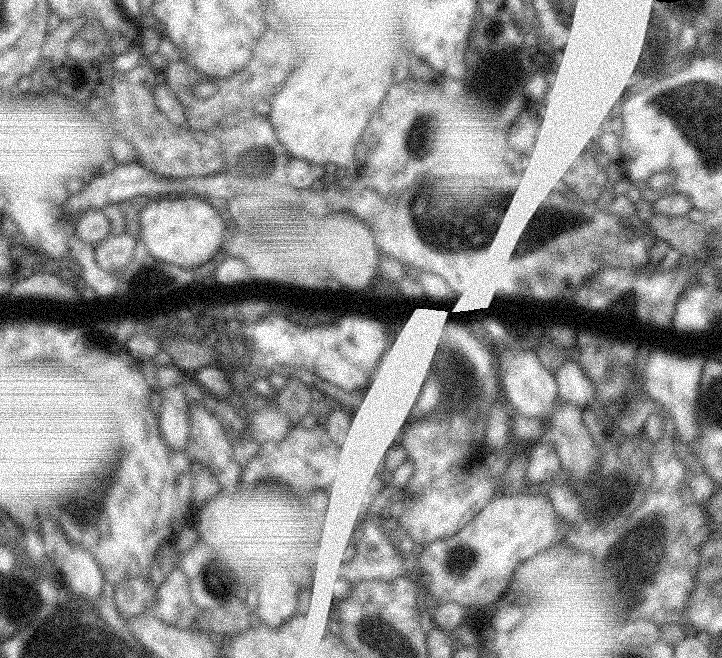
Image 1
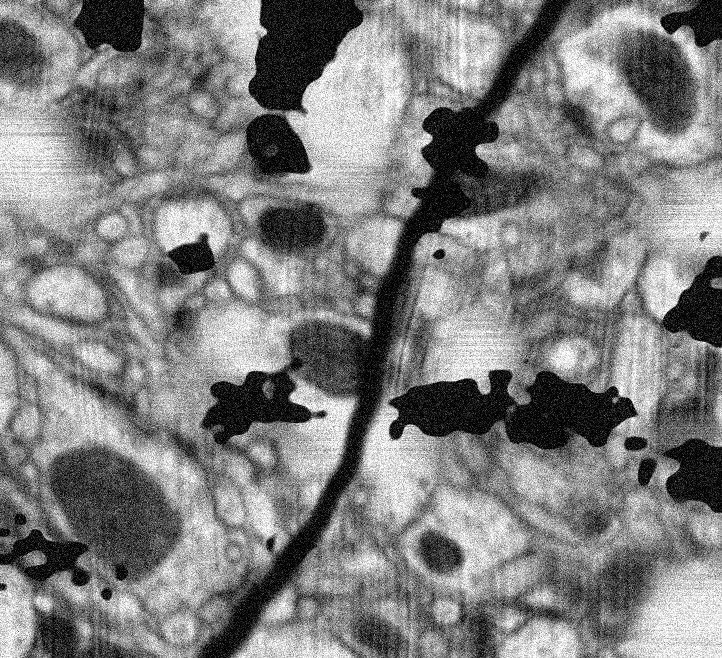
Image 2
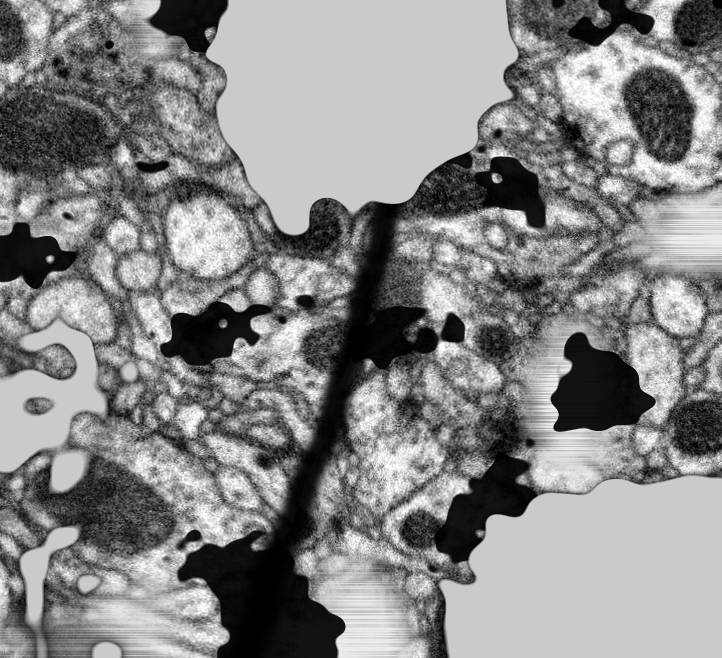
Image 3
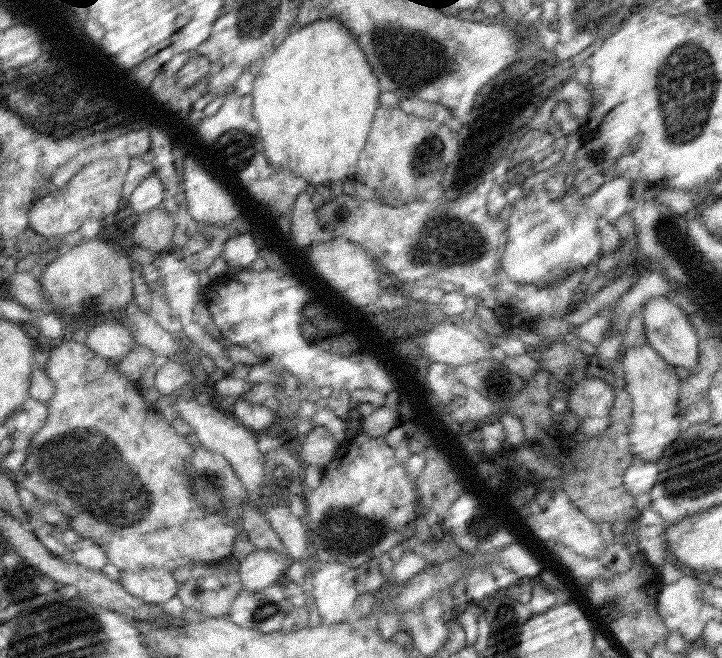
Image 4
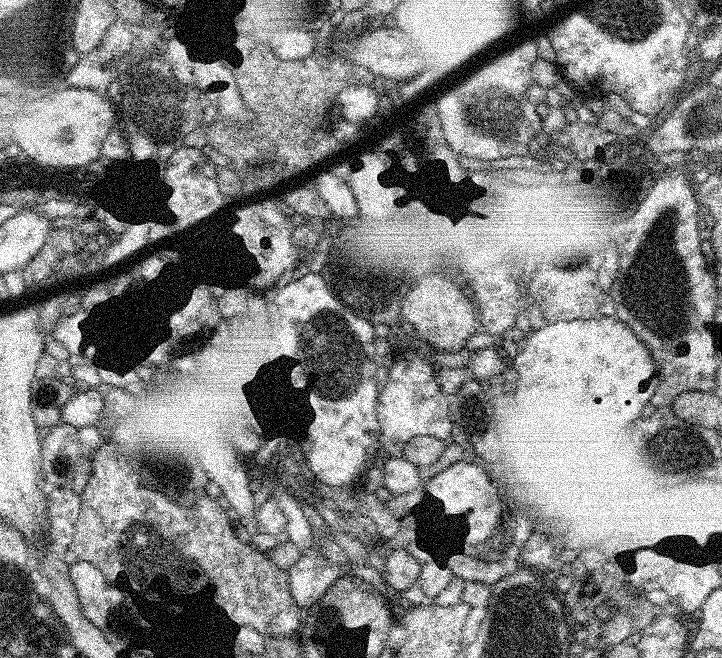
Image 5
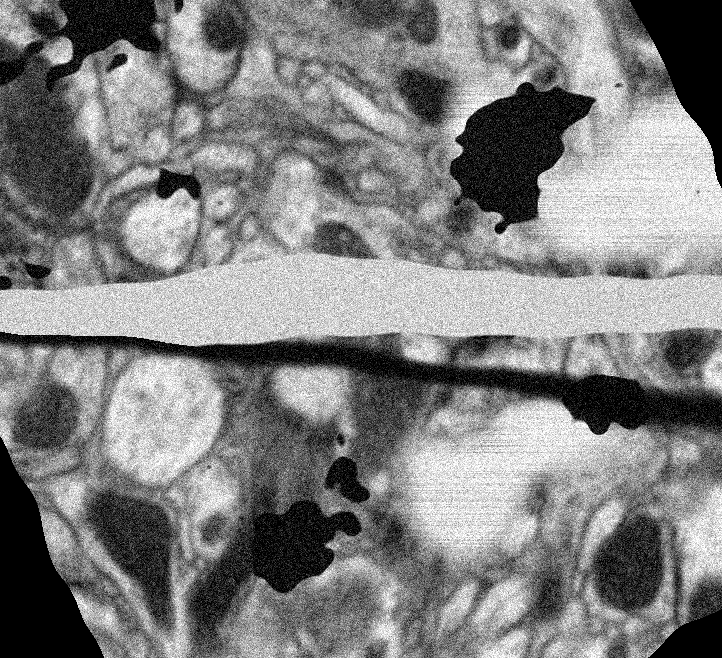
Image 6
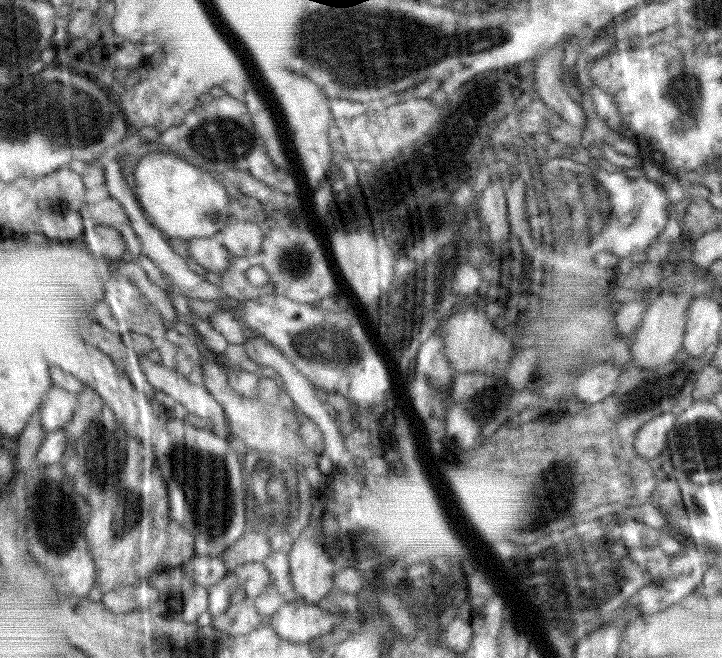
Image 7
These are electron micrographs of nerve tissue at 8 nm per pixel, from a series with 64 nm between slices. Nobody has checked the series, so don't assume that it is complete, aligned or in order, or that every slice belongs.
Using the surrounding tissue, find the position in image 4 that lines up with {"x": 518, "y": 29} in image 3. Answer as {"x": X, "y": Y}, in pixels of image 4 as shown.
{"x": 564, "y": 34}

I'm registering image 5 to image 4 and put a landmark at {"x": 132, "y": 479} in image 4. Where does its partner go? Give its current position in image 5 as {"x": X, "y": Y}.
{"x": 166, "y": 542}

